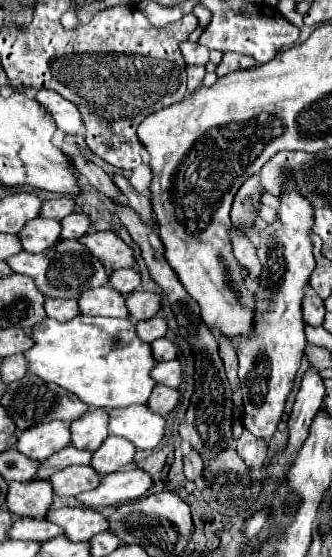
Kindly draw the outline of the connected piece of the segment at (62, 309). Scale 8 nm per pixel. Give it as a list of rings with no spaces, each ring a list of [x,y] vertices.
[[[46,299],[44,309],[46,309],[48,317],[52,317],[52,319],[56,319],[60,323],[66,323],[66,321],[80,315],[76,299]]]

